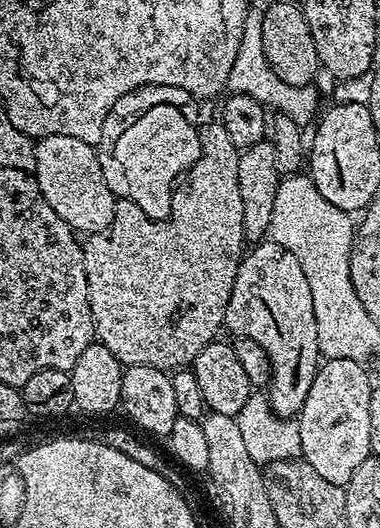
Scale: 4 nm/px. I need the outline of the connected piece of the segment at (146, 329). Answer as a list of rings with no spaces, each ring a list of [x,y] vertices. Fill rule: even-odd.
[[[218,120],[205,122],[199,126],[199,159],[191,165],[185,177],[176,185],[175,195],[171,201],[171,215],[164,222],[154,222],[152,218],[145,216],[145,212],[141,212],[141,208],[137,208],[137,204],[133,204],[133,200],[120,198],[113,208],[113,220],[109,226],[95,234],[86,235],[85,241],[82,243],[85,276],[89,288],[89,304],[95,325],[95,338],[101,344],[105,344],[105,348],[109,348],[109,352],[113,352],[113,356],[117,356],[117,360],[122,362],[124,367],[144,366],[168,372],[190,367],[195,361],[197,352],[201,352],[201,348],[216,341],[220,337],[219,330],[224,329],[225,308],[229,304],[229,296],[233,292],[233,280],[237,280],[237,268],[243,261],[245,253],[243,236],[245,208],[241,208],[241,192],[237,188],[237,164],[241,152],[233,144],[233,139],[225,133],[222,122]]]

